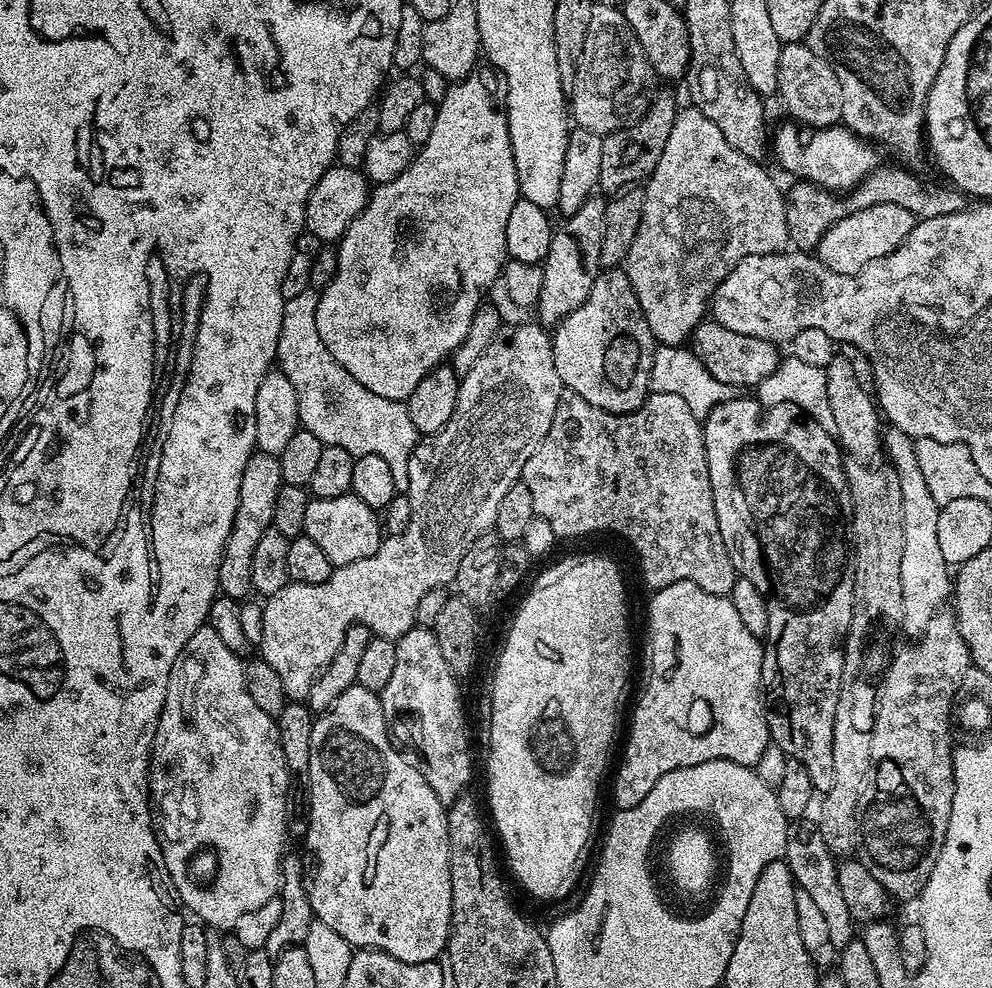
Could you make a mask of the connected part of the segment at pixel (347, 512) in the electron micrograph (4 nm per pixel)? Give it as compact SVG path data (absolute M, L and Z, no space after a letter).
M339 496L338 498L312 498L306 506L304 535L330 558L333 566L358 562L358 558L370 558L378 550L382 539L382 520L377 509L366 506L362 498Z

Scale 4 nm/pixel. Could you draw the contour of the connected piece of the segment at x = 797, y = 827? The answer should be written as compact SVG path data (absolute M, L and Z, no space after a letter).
M801 818L789 823L786 830L786 850L783 859L790 866L796 887L806 890L806 894L810 894L810 899L817 904L824 921L828 923L831 947L836 950L846 947L857 935L858 924L852 919L842 890L838 887L837 857L833 856L831 850L826 846L826 841L822 838L822 830L815 819Z

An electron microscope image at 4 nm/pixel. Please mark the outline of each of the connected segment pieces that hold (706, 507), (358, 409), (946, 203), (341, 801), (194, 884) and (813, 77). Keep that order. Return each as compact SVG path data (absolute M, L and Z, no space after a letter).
M564 390L558 398L549 433L542 438L538 450L530 454L522 478L534 498L537 517L545 519L561 541L592 536L595 532L613 532L636 551L640 572L649 589L689 580L710 594L731 597L737 575L730 554L726 554L722 530L718 530L718 514L714 514L704 426L685 399L649 391L638 410L617 414L603 412L598 406L590 406L586 398Z
M314 288L302 290L295 298L285 300L282 310L282 330L278 334L278 350L275 363L279 371L290 378L294 394L298 394L298 414L301 429L323 444L342 446L353 456L378 454L390 466L394 486L407 489L410 454L416 449L418 433L414 422L410 422L408 405L402 400L381 398L366 390L362 382L354 382L350 374L322 346L316 329L316 311L320 292Z
M881 163L874 171L868 172L856 187L849 188L843 194L819 188L817 184L810 183L806 178L797 179L797 184L786 188L784 192L786 230L791 247L801 252L811 253L820 244L820 239L824 237L826 230L834 226L834 222L850 214L858 214L858 210L866 210L866 206L883 204L902 206L902 210L910 210L910 214L914 214L917 220L942 218L946 214L958 214L969 207L969 197L959 188L949 186L947 183L931 184L930 181L915 176L911 167L892 164Z
M352 684L328 707L327 712L317 715L312 721L310 734L310 770L306 781L308 787L308 848L316 859L316 877L310 880L308 897L315 919L330 930L346 938L353 949L376 948L407 964L430 962L447 949L450 918L452 917L452 887L450 886L450 858L448 857L448 814L446 805L430 790L426 778L418 774L415 763L397 748L389 731L384 711L377 693L366 690L361 684Z
M205 626L197 630L190 638L190 642L182 646L170 670L170 678L166 686L166 702L158 718L158 730L152 739L152 756L148 760L148 790L151 803L158 813L158 835L166 870L172 879L172 885L176 887L179 903L187 911L189 908L196 915L193 917L197 921L203 922L212 930L231 930L234 922L242 918L242 914L247 914L249 910L254 910L257 906L264 905L265 902L277 899L282 879L282 861L285 859L283 858L284 835L288 832L290 773L286 766L286 758L282 758L282 742L274 717L258 707L254 698L250 698L246 690L244 665L245 661L241 657L236 656L226 646L222 646L222 638L218 638L218 634L212 628Z
M807 42L786 44L781 47L778 58L778 100L788 107L797 125L809 124L809 129L830 128L841 123L842 86L838 86L838 74Z

